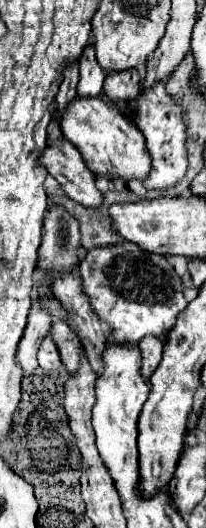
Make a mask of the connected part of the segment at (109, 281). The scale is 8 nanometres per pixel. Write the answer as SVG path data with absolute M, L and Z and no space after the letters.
M131 243L91 249L85 255L85 259L81 261L79 273L83 279L83 291L89 295L93 311L109 325L113 339L119 343L137 345L145 335L167 337L167 333L173 329L173 325L177 321L177 315L187 307L187 301L183 297L181 277L167 263L167 259L161 255L155 255L155 253L141 251L137 245L131 245Z

